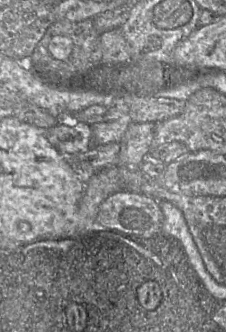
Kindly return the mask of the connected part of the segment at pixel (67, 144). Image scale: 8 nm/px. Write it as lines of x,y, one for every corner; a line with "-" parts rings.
62,115
58,123
46,130
46,137
53,147
64,156
79,155
94,146
90,125

